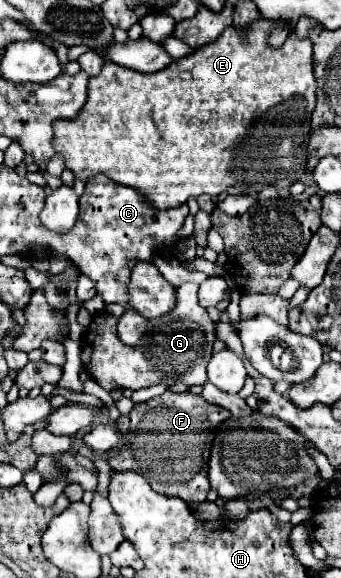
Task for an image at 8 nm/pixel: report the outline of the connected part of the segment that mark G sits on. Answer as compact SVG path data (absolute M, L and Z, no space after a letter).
M186 282L186 284L176 286L176 306L168 314L150 320L148 334L142 338L142 346L136 346L136 348L128 348L116 338L116 322L118 320L114 316L106 314L106 312L94 314L90 326L84 332L84 334L88 334L88 344L84 344L84 348L82 348L84 368L88 368L88 372L94 376L94 380L106 390L112 390L114 386L140 390L140 388L148 388L152 384L162 382L162 378L164 378L164 382L174 384L180 374L184 374L184 384L190 384L190 386L192 384L206 384L206 364L212 356L212 344L214 344L216 336L214 336L214 322L210 320L208 312L202 306L198 306L196 292L198 292L198 284L194 284L194 282Z

